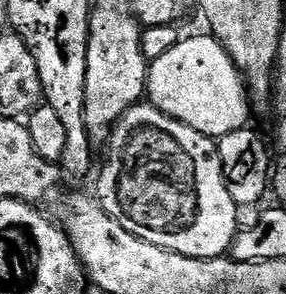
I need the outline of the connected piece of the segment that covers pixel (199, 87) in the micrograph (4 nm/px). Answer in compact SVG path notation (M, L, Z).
M211 35L180 39L176 46L148 66L147 100L158 111L194 127L202 135L219 139L249 124L250 98L234 59Z

